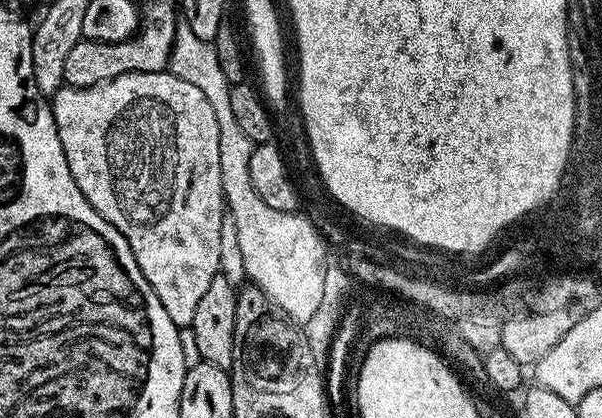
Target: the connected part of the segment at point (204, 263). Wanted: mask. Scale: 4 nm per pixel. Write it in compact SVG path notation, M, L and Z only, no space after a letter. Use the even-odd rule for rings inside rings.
M163 71L160 73L125 73L111 81L105 81L92 87L72 89L63 87L55 91L52 96L52 108L56 119L56 131L60 135L60 147L64 147L64 159L68 159L68 171L72 171L72 179L76 179L76 187L84 191L84 199L124 239L128 239L128 247L132 247L136 263L140 271L144 271L144 279L156 291L156 299L164 303L164 311L168 311L168 319L179 327L188 327L196 315L196 303L204 291L208 291L208 283L219 276L220 269L220 227L224 216L224 202L222 199L222 184L220 183L220 127L216 127L216 114L203 93L186 80L180 79L175 73Z

